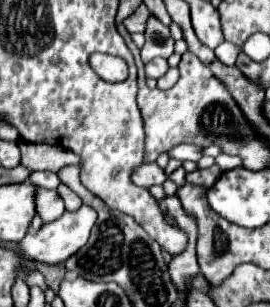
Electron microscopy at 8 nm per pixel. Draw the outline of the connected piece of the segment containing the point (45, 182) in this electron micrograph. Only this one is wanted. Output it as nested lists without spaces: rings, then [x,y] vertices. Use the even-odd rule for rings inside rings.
[[[33,172],[29,176],[29,182],[35,186],[43,186],[43,188],[57,188],[59,186],[59,178],[55,172]]]

